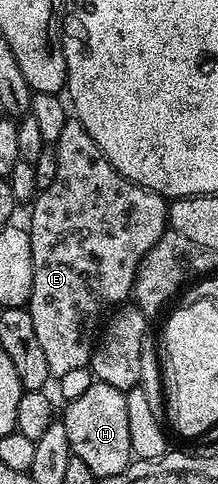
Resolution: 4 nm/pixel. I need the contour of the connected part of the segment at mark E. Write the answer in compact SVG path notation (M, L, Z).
M69 118L66 126L62 126L62 135L59 136L54 147L58 154L58 175L54 178L54 182L50 182L50 186L39 189L38 195L31 201L32 221L27 221L26 224L30 238L30 250L34 258L34 286L30 290L30 298L26 307L30 318L34 318L34 331L38 333L38 343L41 344L42 351L46 354L49 377L58 378L62 374L67 374L69 370L89 367L94 341L98 336L96 319L104 311L107 313L113 306L123 305L127 301L124 299L132 296L132 288L136 285L136 272L140 268L142 258L152 249L154 242L158 242L158 238L162 238L162 234L168 228L169 201L158 195L157 192L148 192L142 186L130 182L122 174L118 174L118 170L114 170L114 166L110 166L106 154L102 154L102 150L98 150L94 138L90 138L90 134L86 134L86 126L82 126L80 120Z

